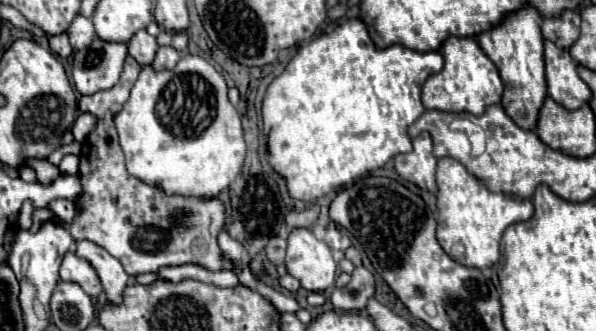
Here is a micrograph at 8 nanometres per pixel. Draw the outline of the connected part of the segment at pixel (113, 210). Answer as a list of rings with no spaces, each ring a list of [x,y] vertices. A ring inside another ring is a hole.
[[[133,57],[125,59],[123,73],[113,89],[99,91],[79,99],[79,111],[91,113],[97,119],[97,127],[89,133],[89,175],[81,177],[83,195],[75,203],[77,215],[69,227],[75,241],[93,241],[121,261],[127,275],[141,275],[159,271],[167,265],[199,263],[211,271],[233,269],[229,261],[221,259],[217,235],[225,225],[227,213],[223,201],[217,197],[201,199],[187,195],[167,195],[163,189],[145,185],[125,169],[125,157],[117,141],[115,115],[129,99],[129,91],[141,73],[141,65]],[[141,231],[141,241],[133,241]]]

